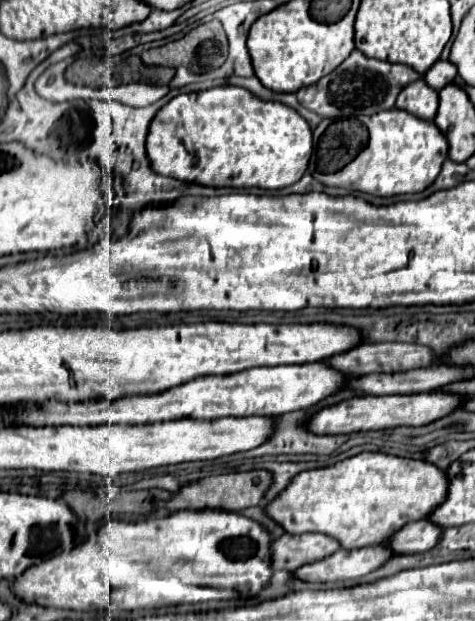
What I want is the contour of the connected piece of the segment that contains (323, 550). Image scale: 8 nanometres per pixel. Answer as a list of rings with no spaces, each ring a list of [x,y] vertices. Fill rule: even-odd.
[[[285,534],[273,540],[273,570],[297,570],[303,564],[335,554],[341,544],[327,534]]]

